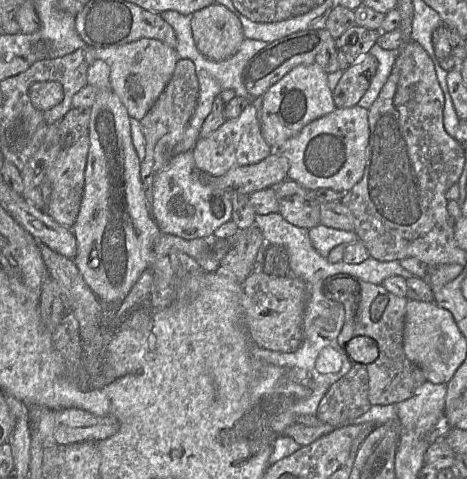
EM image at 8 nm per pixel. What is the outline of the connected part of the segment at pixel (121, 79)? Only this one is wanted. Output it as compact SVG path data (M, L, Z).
M152 38L139 40L110 47L84 48L90 60L104 60L110 67L110 88L125 106L130 118L140 121L157 101L170 81L176 62L179 59L177 50Z

